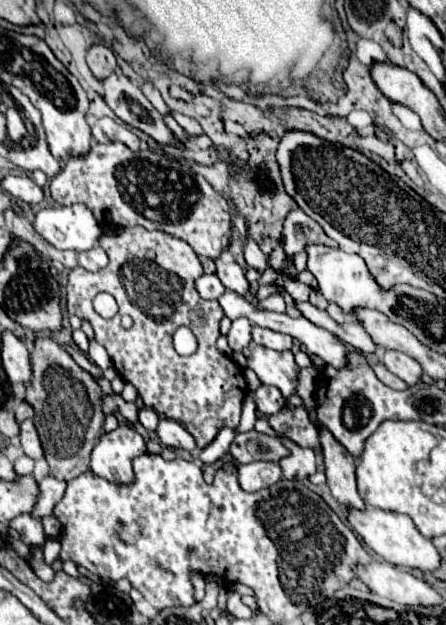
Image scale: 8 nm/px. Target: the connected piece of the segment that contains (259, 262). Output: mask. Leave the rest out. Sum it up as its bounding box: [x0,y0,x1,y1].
[244,236,266,272]

